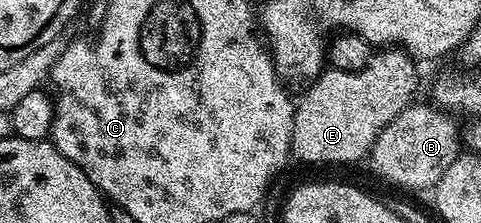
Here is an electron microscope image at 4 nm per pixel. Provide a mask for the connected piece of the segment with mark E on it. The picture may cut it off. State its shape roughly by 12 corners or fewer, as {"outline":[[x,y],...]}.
{"outline":[[407,51],[323,70],[301,92],[293,158],[358,163],[415,102]]}

